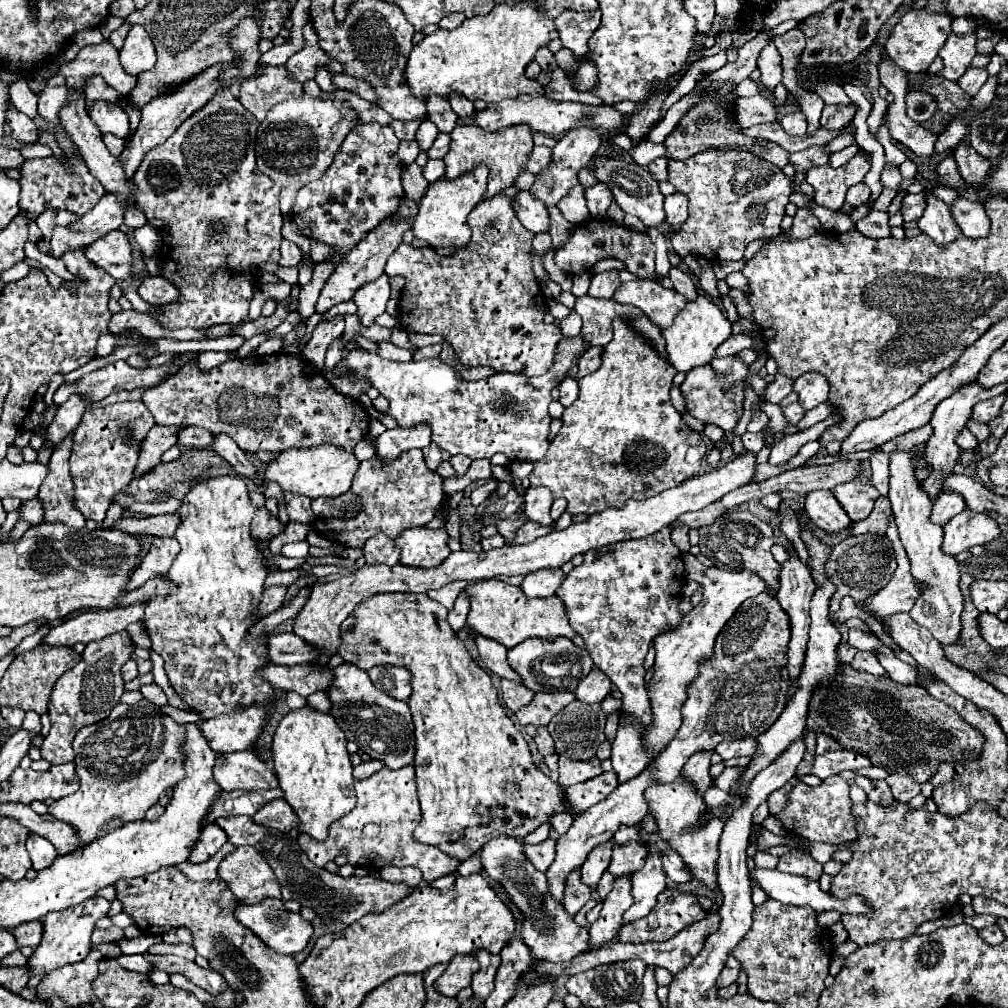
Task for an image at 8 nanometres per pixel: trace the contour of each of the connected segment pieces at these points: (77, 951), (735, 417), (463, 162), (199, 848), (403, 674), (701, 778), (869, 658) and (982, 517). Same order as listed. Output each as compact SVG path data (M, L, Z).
M89 899L85 903L79 903L77 907L69 907L65 911L53 911L53 915L45 915L43 919L43 939L35 947L35 953L27 961L29 975L35 977L41 971L51 973L53 969L59 969L69 963L77 963L87 957L89 945L91 945L91 933L95 929L97 919L105 917L111 903L107 899Z
M711 365L697 367L697 369L689 371L685 381L683 381L683 385L679 389L681 389L681 393L683 393L685 401L687 401L689 415L693 415L695 419L699 419L703 423L713 423L713 425L721 427L723 431L731 431L731 429L735 429L735 425L743 417L745 383L735 383L729 389L723 389L719 379L717 379L717 373L713 373Z
M457 125L451 131L453 143L451 143L451 151L445 155L445 165L447 165L447 179L455 179L461 177L463 173L471 171L473 167L477 167L479 163L489 167L489 189L485 199L495 197L501 189L507 189L513 185L513 181L517 179L519 173L523 173L525 161L529 159L529 153L533 149L533 133L529 131L529 127L507 127L501 131L481 131L475 125Z
M209 823L203 833L201 833L201 839L197 841L195 849L191 851L189 855L189 861L191 863L203 863L207 859L211 859L223 845L227 843L227 835L221 827L217 827L215 823Z
M379 665L379 667L369 669L369 679L377 689L385 691L387 695L391 695L395 699L407 701L411 695L411 685L409 685L411 673L405 667Z
M699 751L697 755L693 755L693 757L685 763L685 767L683 767L683 771L681 771L681 777L687 779L687 781L695 787L695 791L697 791L699 795L705 795L705 791L713 785L711 775L709 775L711 753L713 753L713 751Z
M859 651L855 655L855 659L851 661L851 667L857 669L857 671L865 671L865 673L871 673L875 677L881 677L885 675L885 669L877 663L877 657L873 653L867 653L867 651Z
M965 509L943 527L943 533L943 551L945 555L955 557L961 551L969 551L975 545L985 545L995 539L999 527L989 515Z

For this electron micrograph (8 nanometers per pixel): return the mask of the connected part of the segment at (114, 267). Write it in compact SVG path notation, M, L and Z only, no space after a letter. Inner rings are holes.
M111 231L85 247L85 257L99 269L105 269L117 281L131 277L131 243L127 233Z

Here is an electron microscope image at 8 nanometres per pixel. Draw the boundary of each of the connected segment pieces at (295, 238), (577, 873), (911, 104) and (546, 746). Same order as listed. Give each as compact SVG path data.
M285 215L283 217L283 237L285 239L289 239L289 241L293 241L297 247L301 247L301 251L303 251L303 259L309 259L309 247L311 247L311 239L309 237L305 237L301 231L299 231L299 227L295 225L295 221L293 221L293 217L289 217L289 215Z
M573 869L571 875L567 875L563 895L563 905L571 915L577 915L577 911L591 899L591 889L581 883L581 869Z
M911 91L907 93L905 101L907 101L907 115L917 123L925 123L937 111L937 103L933 103L933 95L929 95L927 91Z
M539 727L537 729L537 737L535 737L535 743L537 743L537 749L543 757L547 755L553 755L555 753L555 745L553 745L553 737L549 735L547 727Z

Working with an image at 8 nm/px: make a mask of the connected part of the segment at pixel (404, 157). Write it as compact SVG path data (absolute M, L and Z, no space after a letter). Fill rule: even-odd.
M401 141L401 145L399 145L399 157L401 157L401 161L403 161L405 165L415 163L419 151L421 151L421 149L419 149L419 145L417 145L415 141Z

